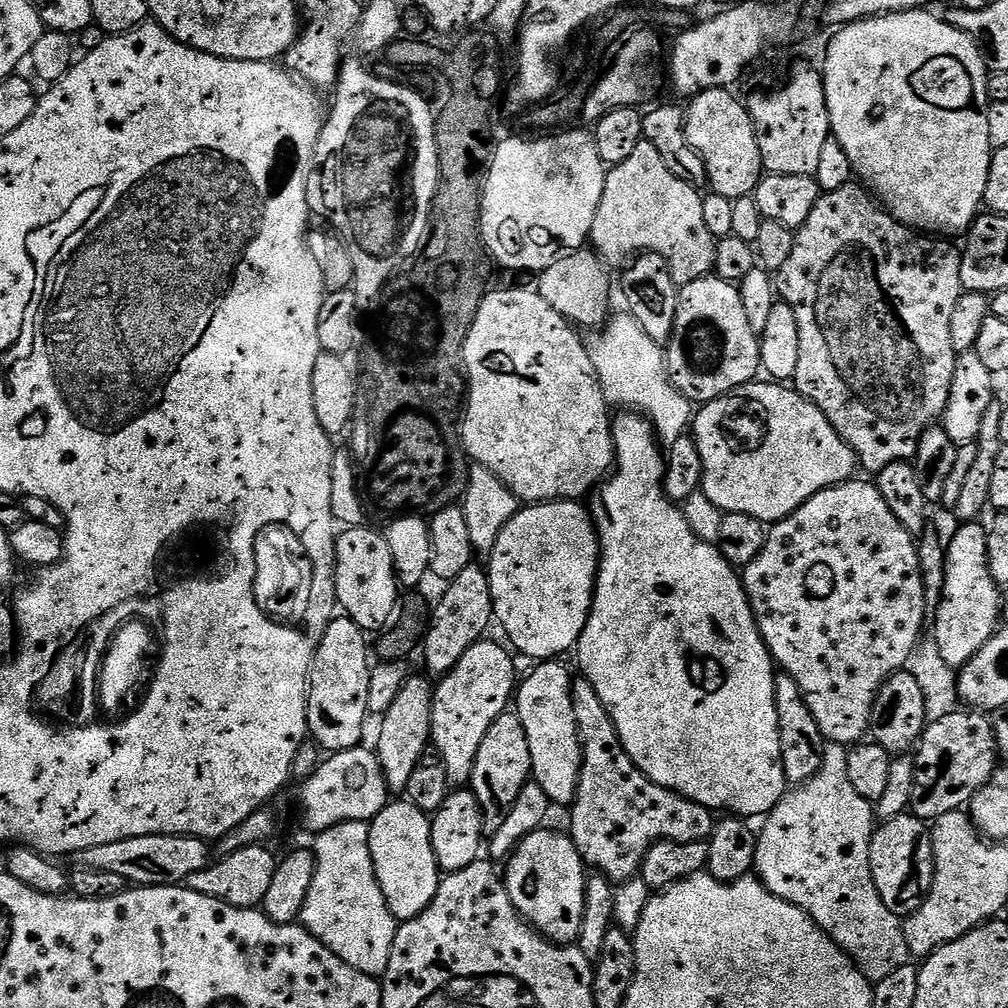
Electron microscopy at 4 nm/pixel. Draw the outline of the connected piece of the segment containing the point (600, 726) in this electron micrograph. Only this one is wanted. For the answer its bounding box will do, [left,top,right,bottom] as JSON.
[570,679,714,882]

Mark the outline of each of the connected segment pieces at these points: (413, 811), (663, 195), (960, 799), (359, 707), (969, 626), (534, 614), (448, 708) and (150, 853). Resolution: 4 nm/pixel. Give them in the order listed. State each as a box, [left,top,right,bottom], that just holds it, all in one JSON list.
[[368,802,442,922],[590,139,717,286],[910,710,998,822],[305,616,371,752],[934,522,1001,670],[486,500,600,662],[431,638,518,786],[74,836,209,886]]

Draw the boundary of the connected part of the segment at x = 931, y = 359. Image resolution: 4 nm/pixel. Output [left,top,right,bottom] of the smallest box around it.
[778,182,962,474]

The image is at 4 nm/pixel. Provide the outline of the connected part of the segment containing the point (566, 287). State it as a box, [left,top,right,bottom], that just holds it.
[538,250,610,329]

